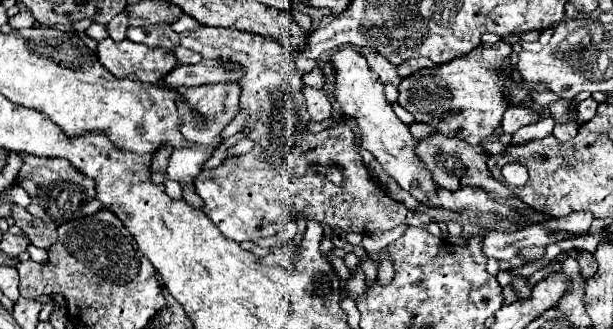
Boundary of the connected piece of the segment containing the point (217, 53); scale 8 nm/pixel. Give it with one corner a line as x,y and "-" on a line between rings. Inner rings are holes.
199,25
195,31
171,35
169,49
173,49
173,45
183,45
207,59
237,63
245,71
245,77
239,79
241,109
251,111
245,131
257,145
251,153
225,159
223,165
201,171
195,179
197,195
203,199
203,213
225,237
239,243
273,237
288,223
288,217
317,221
327,225
331,233
341,229
361,235
391,231
405,219
415,219
403,203
391,199
371,177
355,149
355,135
349,125
339,123
315,135
307,133
305,125
309,123
309,113
301,95
303,73
275,39
239,29
-
311,163
339,163
345,169
345,185
333,185
313,171

